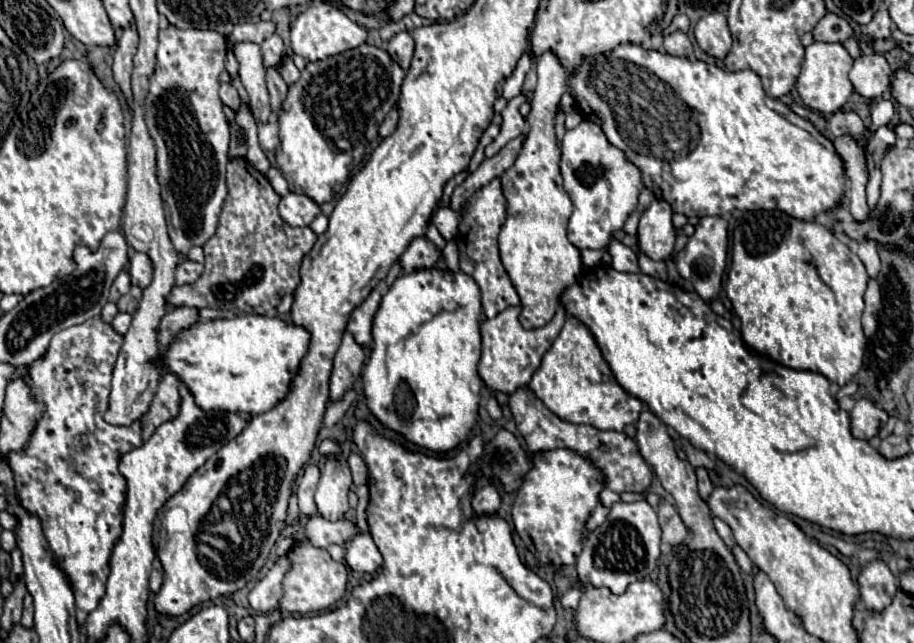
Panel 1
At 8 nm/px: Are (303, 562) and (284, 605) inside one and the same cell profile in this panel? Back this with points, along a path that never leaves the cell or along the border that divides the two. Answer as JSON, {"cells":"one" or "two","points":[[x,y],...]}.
{"cells":"one","points":[[288,592]]}

